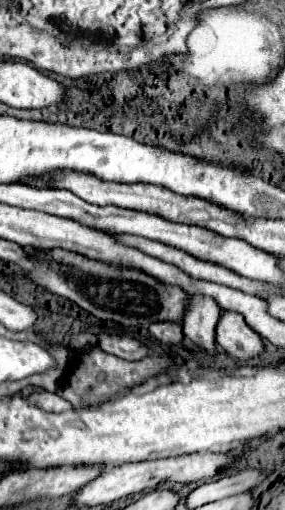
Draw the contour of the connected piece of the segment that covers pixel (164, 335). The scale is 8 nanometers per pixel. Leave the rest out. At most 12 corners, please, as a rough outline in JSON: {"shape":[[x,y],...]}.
{"shape":[[155,322],[149,334],[163,344],[183,342],[181,324]]}

